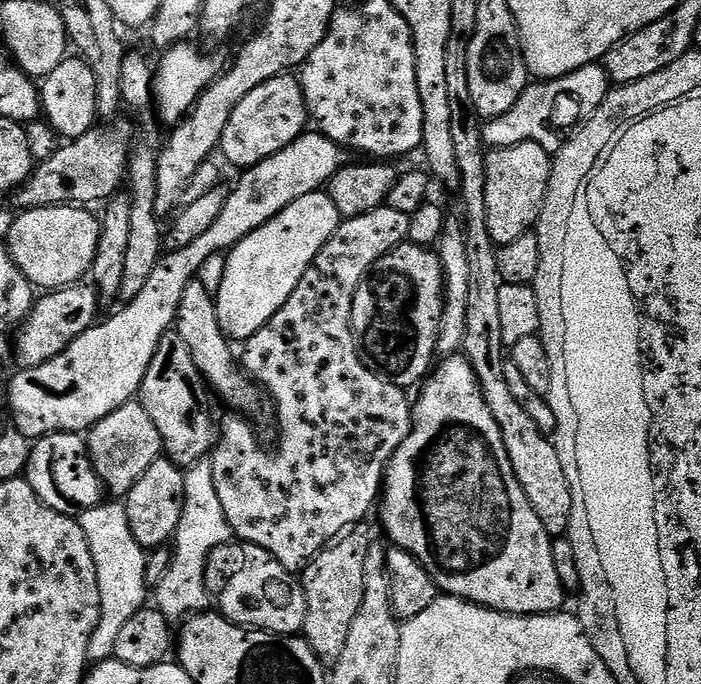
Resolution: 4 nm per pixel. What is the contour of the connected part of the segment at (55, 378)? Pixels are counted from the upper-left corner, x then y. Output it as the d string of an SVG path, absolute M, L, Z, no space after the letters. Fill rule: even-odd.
M308 130L299 136L290 146L286 146L278 154L255 164L253 168L245 168L239 173L240 181L231 185L226 206L222 206L222 214L218 214L218 222L202 234L202 238L194 238L190 246L173 247L172 253L161 255L160 264L150 274L146 286L136 300L129 300L123 305L121 312L116 312L108 321L97 322L87 328L60 356L50 362L42 362L42 366L20 368L17 376L8 384L8 405L12 421L22 435L29 438L49 436L51 432L87 433L106 414L118 410L129 403L139 393L142 378L146 378L146 370L150 370L150 362L154 362L154 350L158 350L158 342L167 332L173 331L178 306L182 306L182 293L192 280L197 279L200 268L210 258L232 251L234 245L242 242L246 234L254 234L258 226L266 226L270 218L277 216L281 208L290 206L290 202L298 202L298 198L306 198L306 194L319 192L328 183L328 179L346 163L345 149L330 138L321 136L319 131Z

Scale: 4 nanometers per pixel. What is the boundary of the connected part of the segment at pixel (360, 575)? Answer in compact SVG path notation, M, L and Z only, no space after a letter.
M357 526L344 533L303 569L302 583L306 594L306 622L303 639L314 650L314 654L325 665L335 665L346 646L350 634L350 622L362 606L364 579L366 578L366 554L373 541L364 526Z

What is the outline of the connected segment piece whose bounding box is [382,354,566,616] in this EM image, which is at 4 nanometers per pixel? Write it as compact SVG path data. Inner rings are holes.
M453 354L443 362L435 365L434 371L423 381L422 387L419 389L420 397L415 397L414 407L412 410L412 429L410 434L406 438L406 442L402 442L402 446L398 446L398 450L393 454L391 462L388 464L388 471L384 474L384 483L382 485L382 508L384 504L384 528L388 531L388 536L392 539L391 543L397 548L406 550L418 558L418 562L424 567L430 574L430 578L436 584L437 589L441 593L449 596L457 596L459 600L466 600L469 604L478 604L481 608L493 608L495 612L509 612L511 616L547 616L553 612L561 611L565 607L564 599L566 599L566 593L564 587L560 584L558 578L558 570L554 570L554 554L552 553L553 537L549 536L546 526L542 526L542 521L539 520L538 514L534 514L534 510L530 506L530 502L526 498L526 494L522 490L522 486L518 482L518 478L514 474L514 466L510 462L510 458L506 454L506 446L502 442L502 430L498 430L498 422L494 422L494 414L490 414L490 408L486 406L486 398L482 394L480 389L480 383L478 378L474 374L474 370L470 366L467 356L463 354Z

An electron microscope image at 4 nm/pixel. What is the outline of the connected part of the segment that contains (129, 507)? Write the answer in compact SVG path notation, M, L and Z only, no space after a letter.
M161 458L150 462L146 474L134 482L134 486L123 501L126 518L130 518L130 531L146 550L163 548L175 537L178 522L182 522L182 510L186 502L185 469L173 460Z

